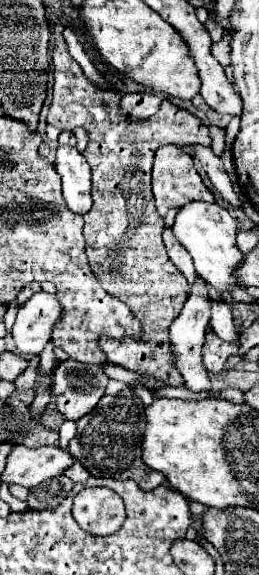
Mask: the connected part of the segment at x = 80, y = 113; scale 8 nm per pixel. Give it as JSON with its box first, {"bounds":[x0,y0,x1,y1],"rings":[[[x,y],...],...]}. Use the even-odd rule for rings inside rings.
{"bounds":[47,38,211,386],"rings":[[[63,38],[57,40],[57,48],[55,48],[55,52],[53,52],[53,72],[55,72],[55,86],[53,86],[53,102],[51,102],[51,106],[49,106],[47,123],[61,131],[72,131],[74,128],[83,128],[83,130],[87,130],[87,134],[89,134],[89,144],[87,144],[87,148],[85,148],[85,160],[87,160],[89,166],[91,166],[91,196],[93,196],[93,200],[95,200],[93,206],[91,206],[91,210],[83,216],[83,218],[85,218],[83,236],[85,236],[85,244],[87,244],[87,246],[85,246],[85,252],[87,252],[87,258],[89,258],[89,266],[91,266],[93,274],[97,276],[97,280],[101,282],[101,286],[103,286],[111,296],[115,296],[115,298],[119,298],[121,302],[125,302],[125,304],[131,308],[133,316],[135,316],[135,318],[141,322],[141,326],[143,326],[143,338],[131,338],[131,336],[125,338],[125,340],[129,340],[129,344],[131,344],[129,348],[133,348],[133,360],[111,360],[111,344],[99,344],[99,346],[101,346],[101,350],[105,352],[105,356],[107,356],[109,362],[119,364],[121,368],[127,368],[127,370],[131,370],[131,372],[145,374],[145,376],[157,378],[157,380],[161,380],[161,382],[165,382],[165,384],[177,386],[177,370],[175,370],[173,358],[171,358],[171,354],[169,354],[169,342],[167,342],[167,340],[169,340],[169,334],[167,334],[167,328],[169,328],[169,322],[181,312],[181,306],[183,306],[185,300],[187,300],[187,280],[185,280],[185,276],[177,270],[177,266],[171,262],[171,258],[167,256],[165,246],[163,246],[163,238],[161,238],[161,234],[163,234],[163,218],[161,218],[161,216],[157,214],[157,210],[155,210],[153,192],[151,192],[151,162],[153,162],[155,150],[157,150],[159,146],[165,146],[165,144],[177,144],[177,146],[205,144],[205,146],[211,146],[209,126],[205,126],[197,116],[193,116],[193,114],[187,110],[176,107],[166,99],[162,101],[158,112],[150,118],[145,118],[145,120],[131,120],[131,118],[123,116],[123,114],[121,114],[121,106],[119,106],[119,104],[121,104],[121,96],[119,96],[117,92],[113,92],[113,90],[97,88],[97,86],[83,74],[81,66],[79,66],[79,64],[71,58],[71,54],[67,52],[67,44],[65,44]]]}

